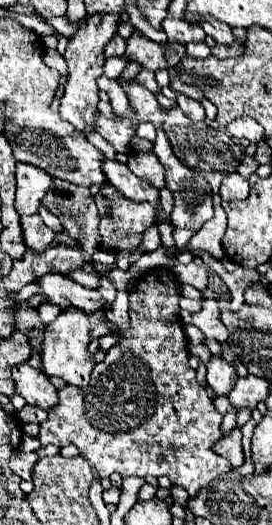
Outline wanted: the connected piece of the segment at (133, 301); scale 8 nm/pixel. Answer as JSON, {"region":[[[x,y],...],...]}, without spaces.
{"region":[[[156,268],[140,278],[130,292],[130,328],[118,330],[112,326],[112,332],[118,332],[122,342],[112,346],[106,352],[106,358],[94,366],[86,388],[64,386],[58,390],[60,404],[52,408],[48,420],[40,424],[38,440],[42,446],[54,444],[64,448],[74,444],[100,478],[108,478],[112,472],[118,472],[120,476],[168,476],[172,484],[184,486],[190,496],[196,496],[210,480],[230,472],[230,462],[212,450],[224,436],[220,428],[222,414],[214,408],[212,396],[198,384],[196,370],[188,366],[186,336],[178,318],[178,302],[180,288],[168,270]]]}

